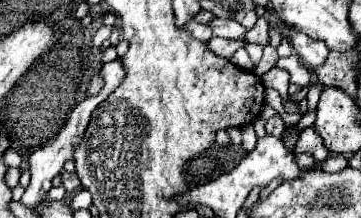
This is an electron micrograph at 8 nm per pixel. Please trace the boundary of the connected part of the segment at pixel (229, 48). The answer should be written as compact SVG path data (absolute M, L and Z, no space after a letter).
M213 37L209 41L209 49L213 53L225 57L225 59L231 59L239 47L245 47L245 41L239 41L239 39L235 39L235 41L233 39L219 39L219 37Z

